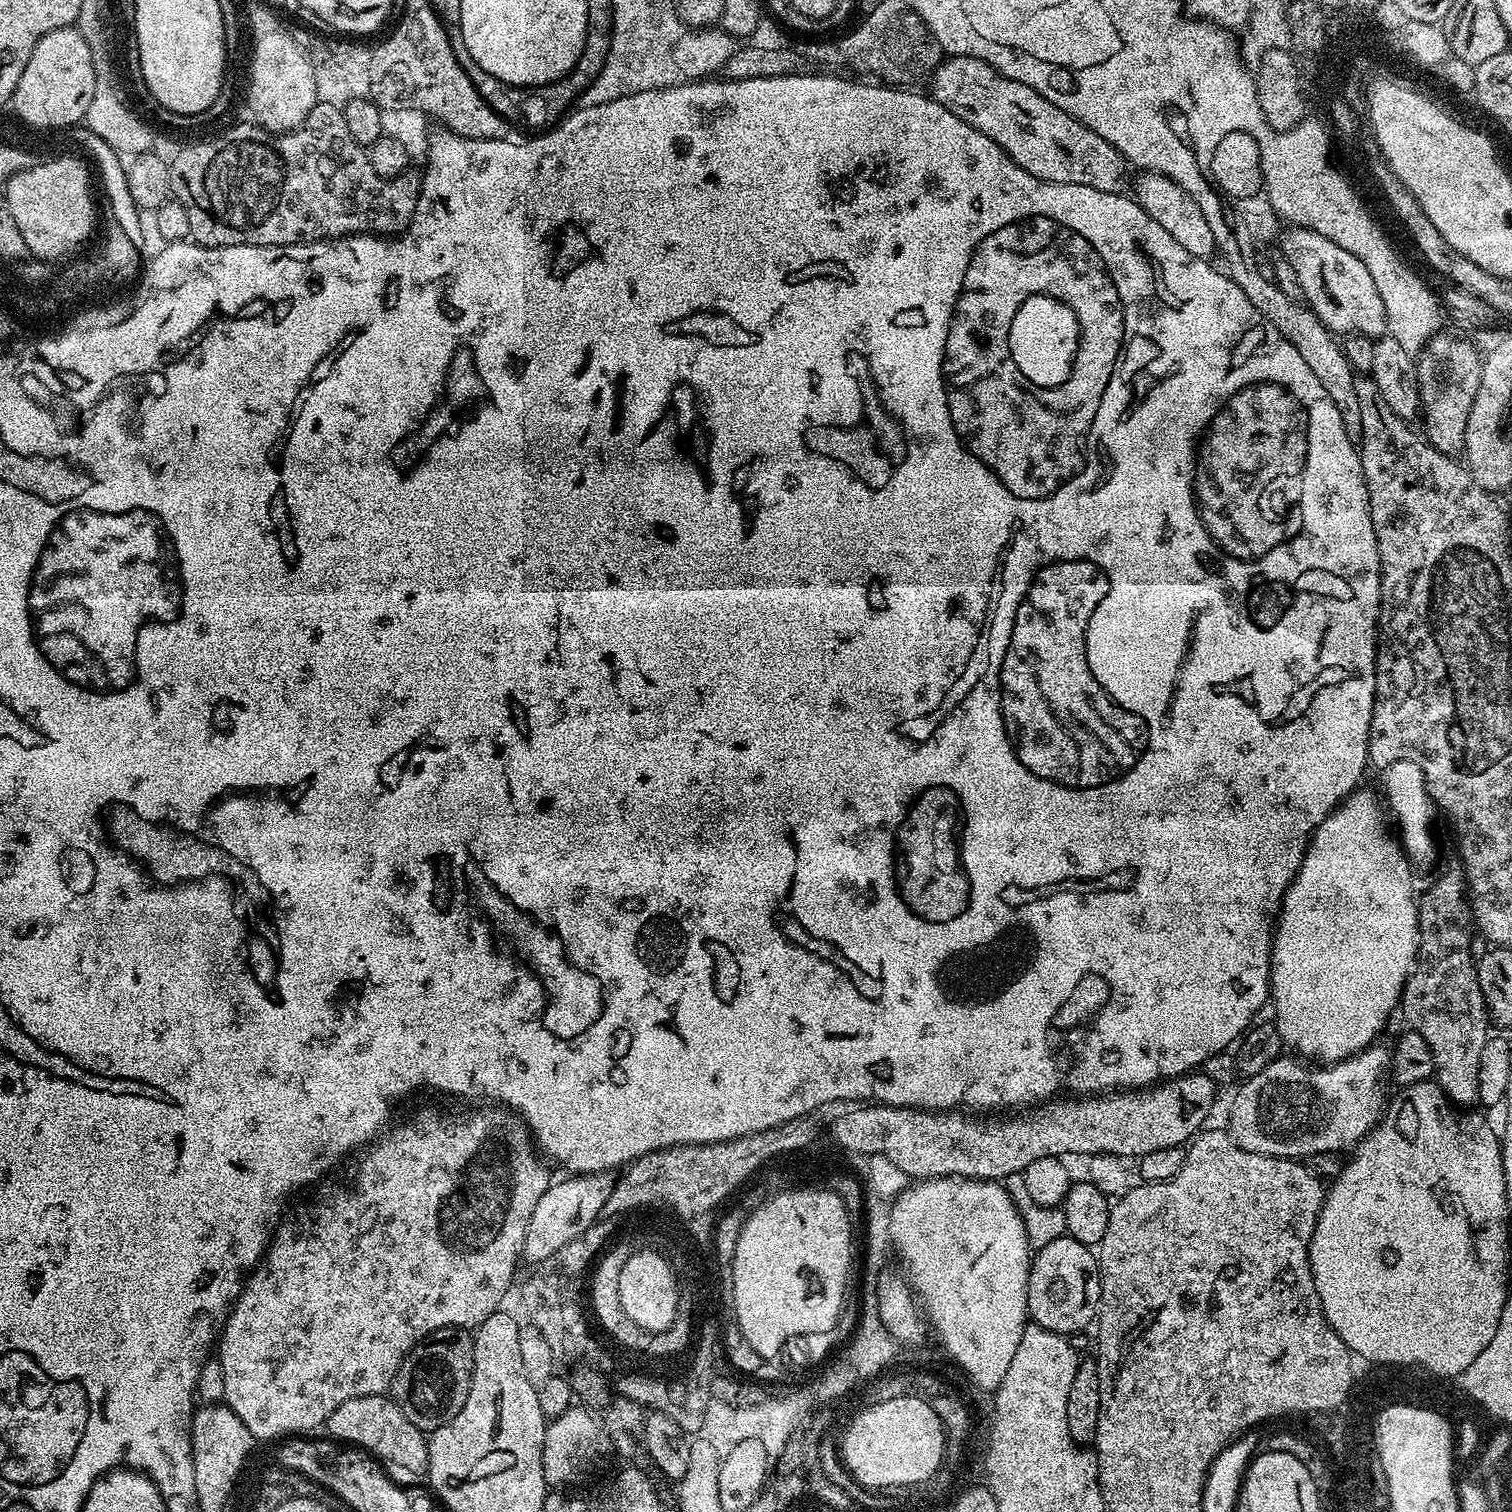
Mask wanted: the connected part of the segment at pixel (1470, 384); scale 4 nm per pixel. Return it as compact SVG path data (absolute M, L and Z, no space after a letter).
M1443 332L1435 334L1424 345L1417 359L1417 372L1419 374L1419 394L1422 409L1422 421L1426 426L1425 437L1428 442L1442 453L1454 456L1463 451L1465 428L1468 416L1474 404L1481 376L1482 361L1476 349L1469 342L1450 342Z

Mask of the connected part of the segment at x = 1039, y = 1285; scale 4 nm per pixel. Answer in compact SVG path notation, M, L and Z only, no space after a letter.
M1067 1234L1035 1249L1028 1279L1028 1314L1031 1323L1051 1332L1073 1334L1091 1325L1100 1307L1100 1265L1089 1245Z

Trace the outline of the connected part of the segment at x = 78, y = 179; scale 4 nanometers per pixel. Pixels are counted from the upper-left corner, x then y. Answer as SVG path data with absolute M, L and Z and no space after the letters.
M53 155L52 161L43 164L43 170L21 174L12 180L10 198L13 199L14 219L21 224L36 252L45 258L68 252L69 246L79 249L92 232L96 212L92 209L92 192L88 189L88 168L76 156Z

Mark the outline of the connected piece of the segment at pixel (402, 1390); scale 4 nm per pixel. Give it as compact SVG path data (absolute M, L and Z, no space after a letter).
M443 1328L433 1332L404 1355L402 1366L392 1380L390 1398L414 1426L430 1434L462 1410L466 1394L470 1394L473 1362L472 1336L465 1329Z

